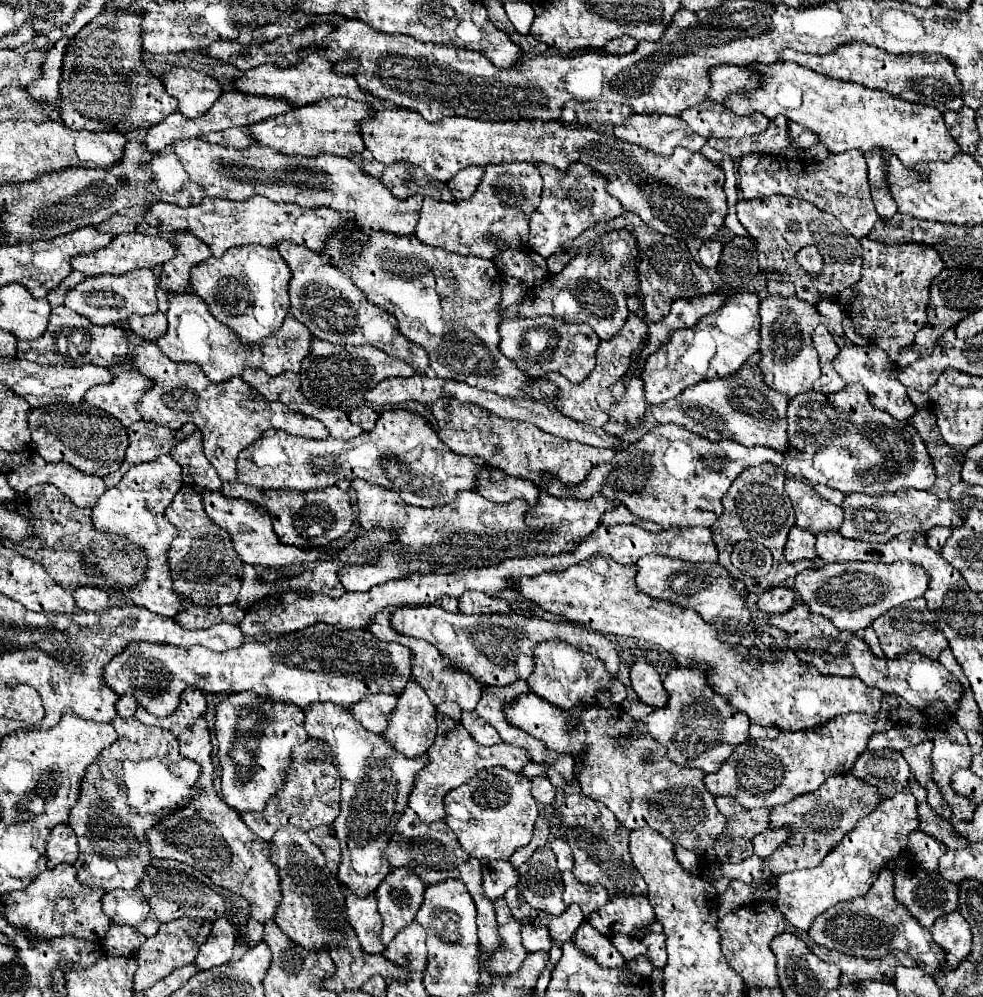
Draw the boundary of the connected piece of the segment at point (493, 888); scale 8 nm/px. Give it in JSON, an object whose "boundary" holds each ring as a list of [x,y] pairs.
{"boundary":[[[481,860],[483,866],[483,890],[485,896],[491,900],[503,898],[503,894],[517,884],[517,872],[509,860]]]}

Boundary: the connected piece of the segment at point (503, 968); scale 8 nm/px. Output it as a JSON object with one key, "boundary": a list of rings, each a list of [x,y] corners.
{"boundary":[[[517,920],[499,926],[501,948],[491,952],[489,960],[481,962],[481,970],[489,970],[497,976],[509,976],[521,966],[521,962],[527,958],[527,952],[522,945],[520,930],[521,924]]]}

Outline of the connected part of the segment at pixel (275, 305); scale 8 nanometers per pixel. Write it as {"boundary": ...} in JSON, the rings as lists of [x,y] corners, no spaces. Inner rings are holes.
{"boundary":[[[237,246],[221,258],[207,258],[191,268],[191,286],[209,306],[213,318],[229,326],[241,346],[255,346],[273,336],[289,312],[289,266],[275,248]]]}

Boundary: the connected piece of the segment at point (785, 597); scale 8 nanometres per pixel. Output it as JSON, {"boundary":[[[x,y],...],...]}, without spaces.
{"boundary":[[[773,588],[769,592],[765,592],[759,600],[757,600],[757,608],[765,614],[779,614],[789,610],[795,604],[795,594],[789,588]]]}

